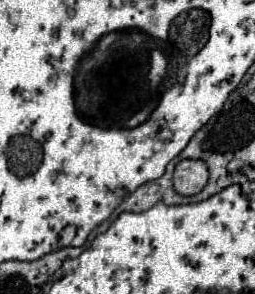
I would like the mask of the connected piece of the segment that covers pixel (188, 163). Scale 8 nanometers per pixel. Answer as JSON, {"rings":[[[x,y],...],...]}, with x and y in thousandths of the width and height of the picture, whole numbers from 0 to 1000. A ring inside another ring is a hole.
{"rings":[[[710,544],[686,565],[678,633],[702,660],[757,667],[757,660],[780,660],[804,639],[812,605],[820,605],[812,565],[788,544]]]}

